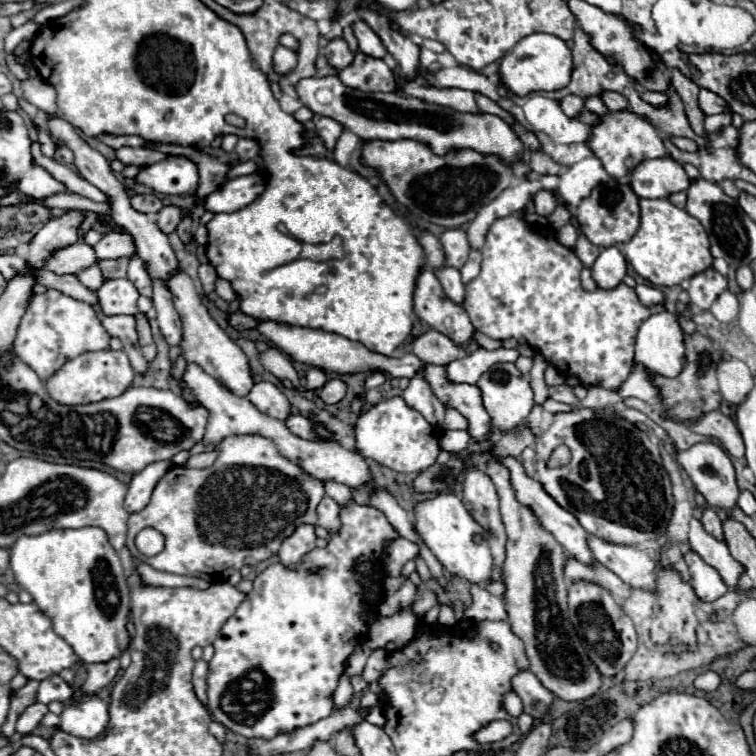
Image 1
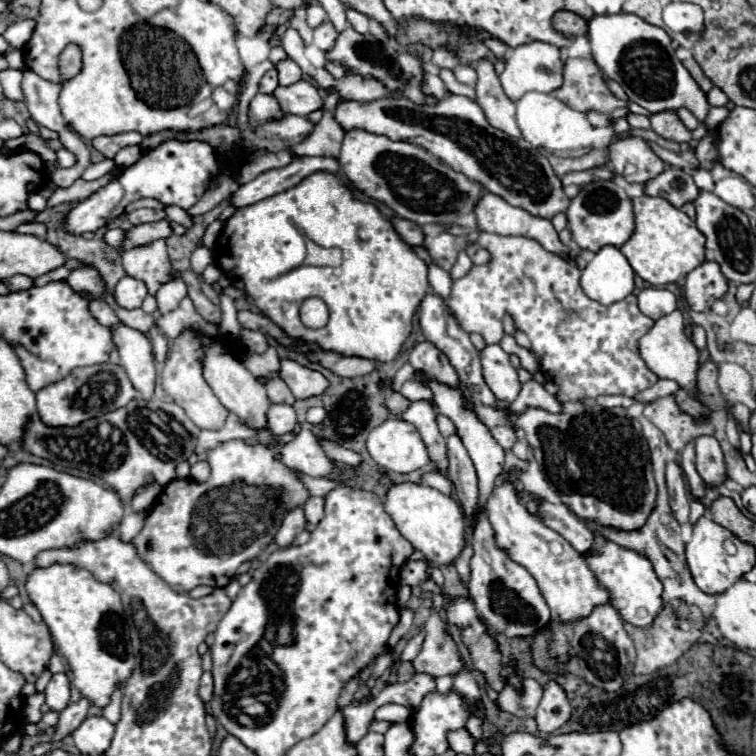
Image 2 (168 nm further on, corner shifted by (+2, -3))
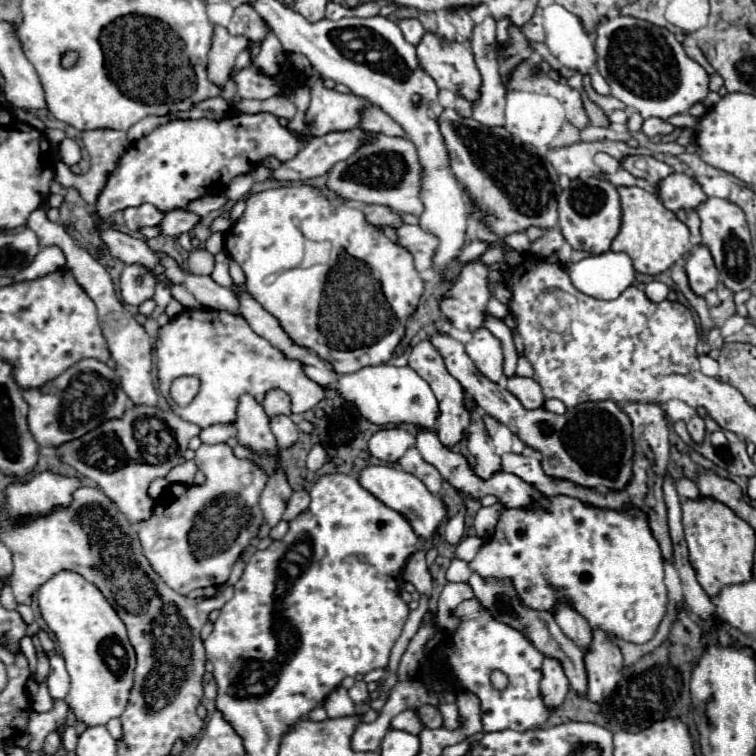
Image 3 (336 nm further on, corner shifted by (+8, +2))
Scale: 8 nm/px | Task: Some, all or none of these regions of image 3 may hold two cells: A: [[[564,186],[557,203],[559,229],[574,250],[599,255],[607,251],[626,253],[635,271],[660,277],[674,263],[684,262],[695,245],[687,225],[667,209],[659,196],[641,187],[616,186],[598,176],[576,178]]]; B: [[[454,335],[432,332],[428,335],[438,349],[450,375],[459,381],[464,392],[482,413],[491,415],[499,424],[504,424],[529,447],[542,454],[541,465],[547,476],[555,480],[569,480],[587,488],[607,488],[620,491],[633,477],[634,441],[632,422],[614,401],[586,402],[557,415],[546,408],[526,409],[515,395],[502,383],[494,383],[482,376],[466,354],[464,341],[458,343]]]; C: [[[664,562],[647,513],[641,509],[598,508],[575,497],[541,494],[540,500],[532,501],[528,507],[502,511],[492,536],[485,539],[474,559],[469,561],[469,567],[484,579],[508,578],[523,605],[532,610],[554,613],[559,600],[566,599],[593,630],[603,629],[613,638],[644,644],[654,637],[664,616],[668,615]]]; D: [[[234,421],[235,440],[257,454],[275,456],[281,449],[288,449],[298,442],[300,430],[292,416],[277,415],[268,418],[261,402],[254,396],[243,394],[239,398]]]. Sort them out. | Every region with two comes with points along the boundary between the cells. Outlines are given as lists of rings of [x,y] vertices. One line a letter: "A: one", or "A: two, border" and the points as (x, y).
A: two, border (617, 188), (621, 208), (620, 222), (609, 250)
B: one
C: one
D: two, border (270, 418), (269, 427), (279, 448)

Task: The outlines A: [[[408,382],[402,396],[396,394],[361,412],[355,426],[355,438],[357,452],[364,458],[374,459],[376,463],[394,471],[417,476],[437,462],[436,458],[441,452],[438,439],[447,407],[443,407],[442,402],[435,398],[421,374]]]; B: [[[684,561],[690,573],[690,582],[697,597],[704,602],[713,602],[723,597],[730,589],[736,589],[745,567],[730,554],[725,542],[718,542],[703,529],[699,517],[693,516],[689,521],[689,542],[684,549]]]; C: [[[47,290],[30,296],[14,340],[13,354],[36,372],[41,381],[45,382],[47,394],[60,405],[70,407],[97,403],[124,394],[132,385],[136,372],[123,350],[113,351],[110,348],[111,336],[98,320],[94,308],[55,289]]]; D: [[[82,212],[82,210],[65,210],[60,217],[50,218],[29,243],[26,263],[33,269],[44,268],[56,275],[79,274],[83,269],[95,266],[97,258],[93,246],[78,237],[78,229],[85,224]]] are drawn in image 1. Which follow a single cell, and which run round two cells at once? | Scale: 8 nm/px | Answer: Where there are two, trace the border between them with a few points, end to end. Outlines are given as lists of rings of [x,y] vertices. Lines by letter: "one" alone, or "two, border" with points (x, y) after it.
A: two, border (402, 396), (401, 398), (407, 406), (413, 408), (427, 422), (441, 429)
B: two, border (687, 548), (699, 554), (717, 572), (721, 581), (729, 589)
C: two, border (110, 349), (82, 353), (67, 361), (44, 381)
D: two, border (79, 239), (66, 246), (55, 248), (43, 261), (43, 267)

